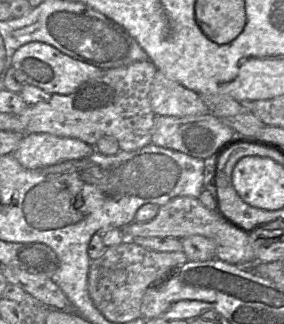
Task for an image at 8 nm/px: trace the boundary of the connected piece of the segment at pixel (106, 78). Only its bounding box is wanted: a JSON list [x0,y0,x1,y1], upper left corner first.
[18,60,157,151]

